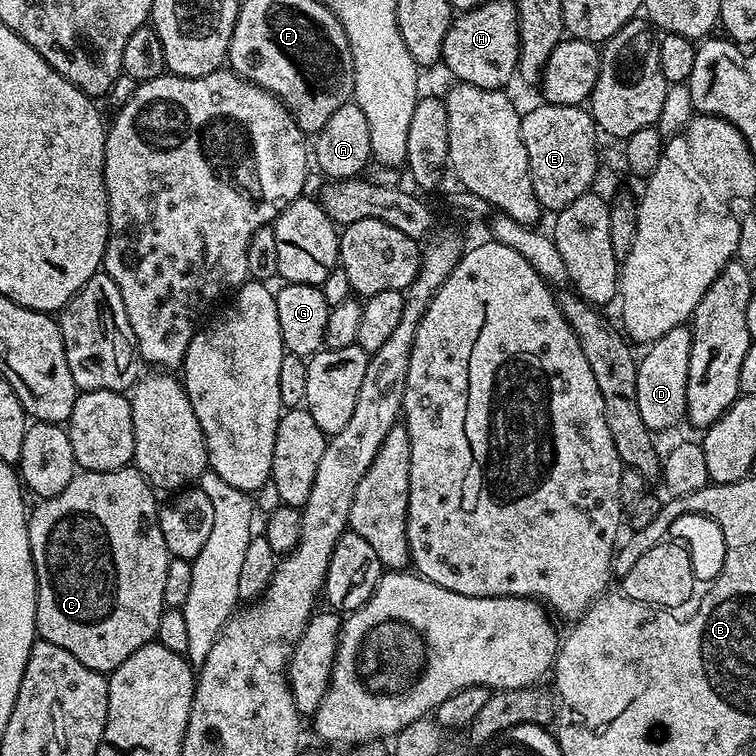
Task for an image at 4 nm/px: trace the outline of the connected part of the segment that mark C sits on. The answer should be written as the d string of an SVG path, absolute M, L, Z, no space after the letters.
M134 466L119 468L113 472L86 472L77 471L64 489L58 494L41 499L36 509L31 509L28 517L28 537L30 538L30 550L32 561L36 567L36 631L39 639L46 642L54 642L54 646L62 646L62 650L70 650L82 666L86 666L95 672L111 674L134 650L138 650L143 644L153 643L158 630L158 618L164 612L166 601L164 591L168 588L168 562L170 555L167 550L166 540L159 526L157 493L151 484L144 479L141 472Z

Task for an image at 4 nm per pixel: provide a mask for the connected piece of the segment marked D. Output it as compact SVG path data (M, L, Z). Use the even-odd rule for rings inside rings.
M680 325L653 341L637 363L638 408L649 431L666 430L682 422L687 415L686 382L689 381L692 342L691 327Z

